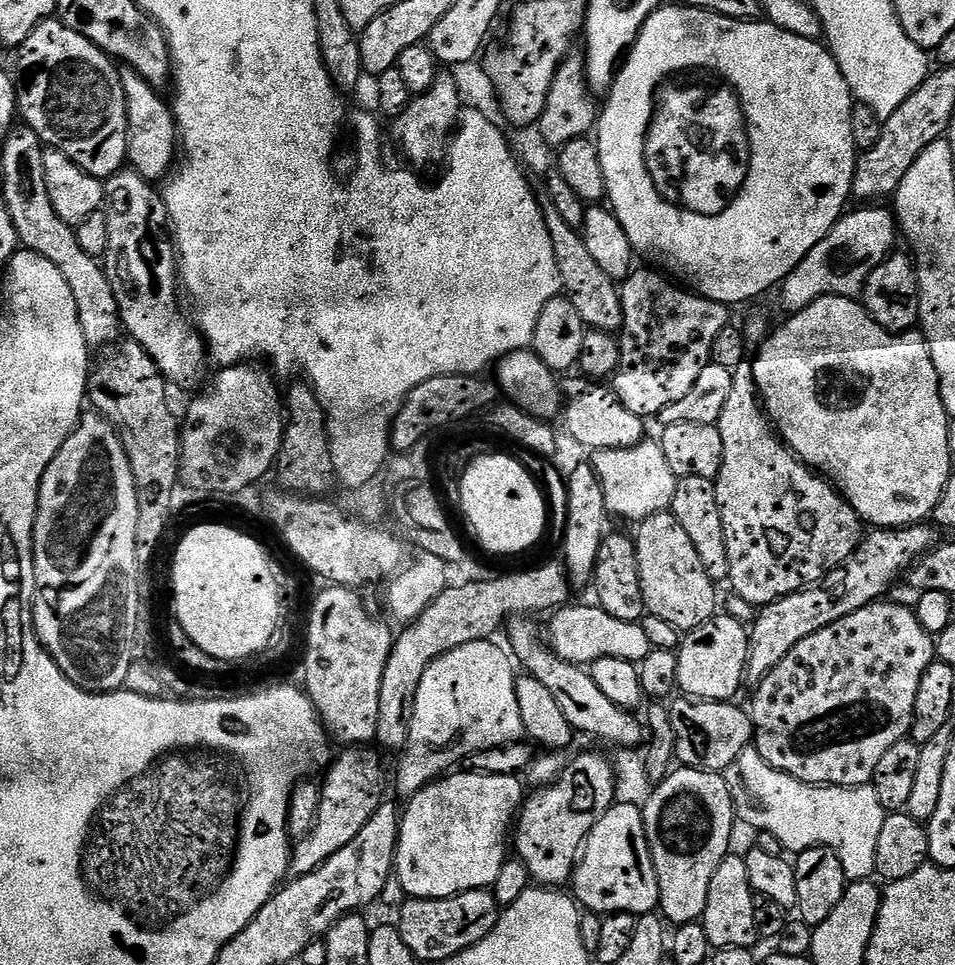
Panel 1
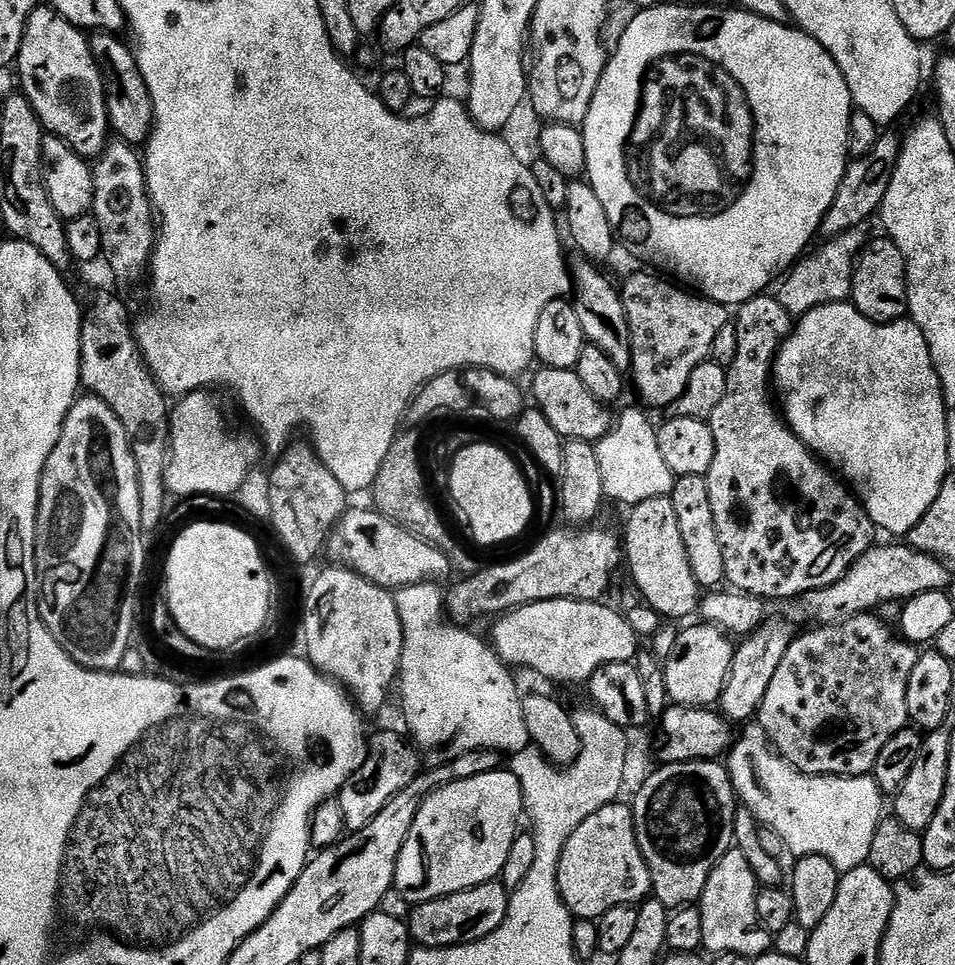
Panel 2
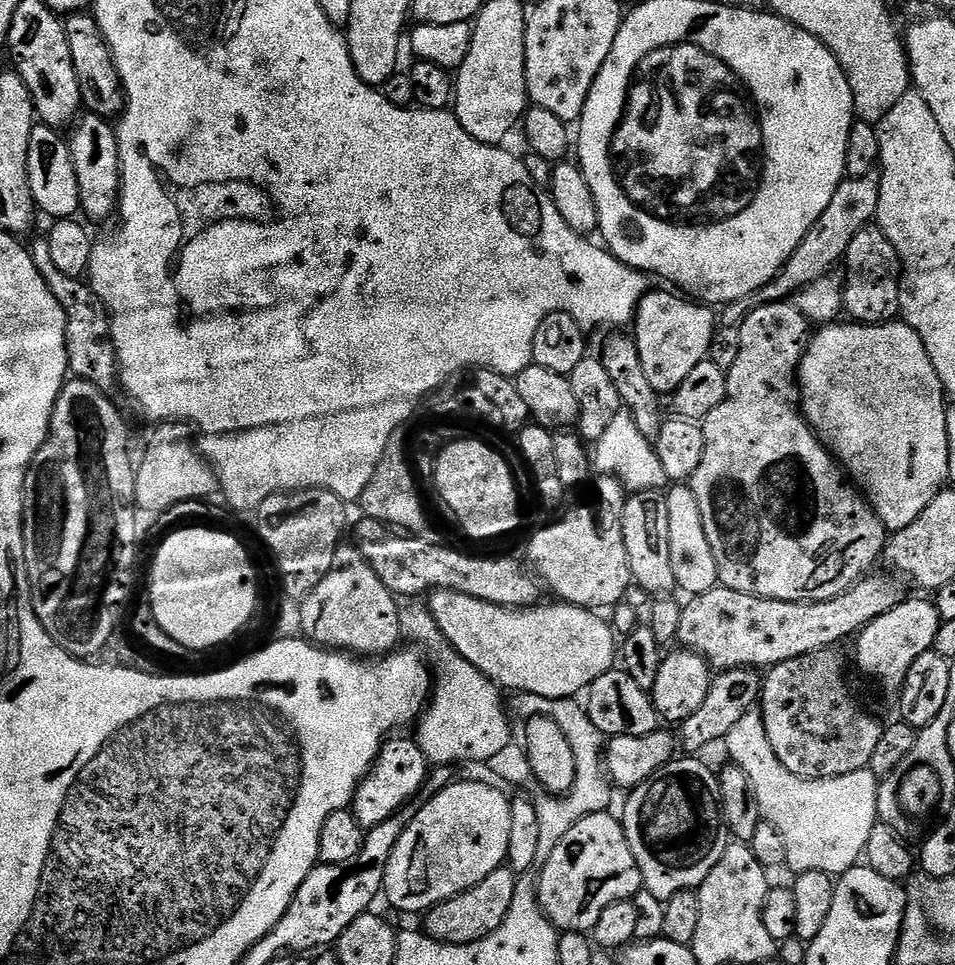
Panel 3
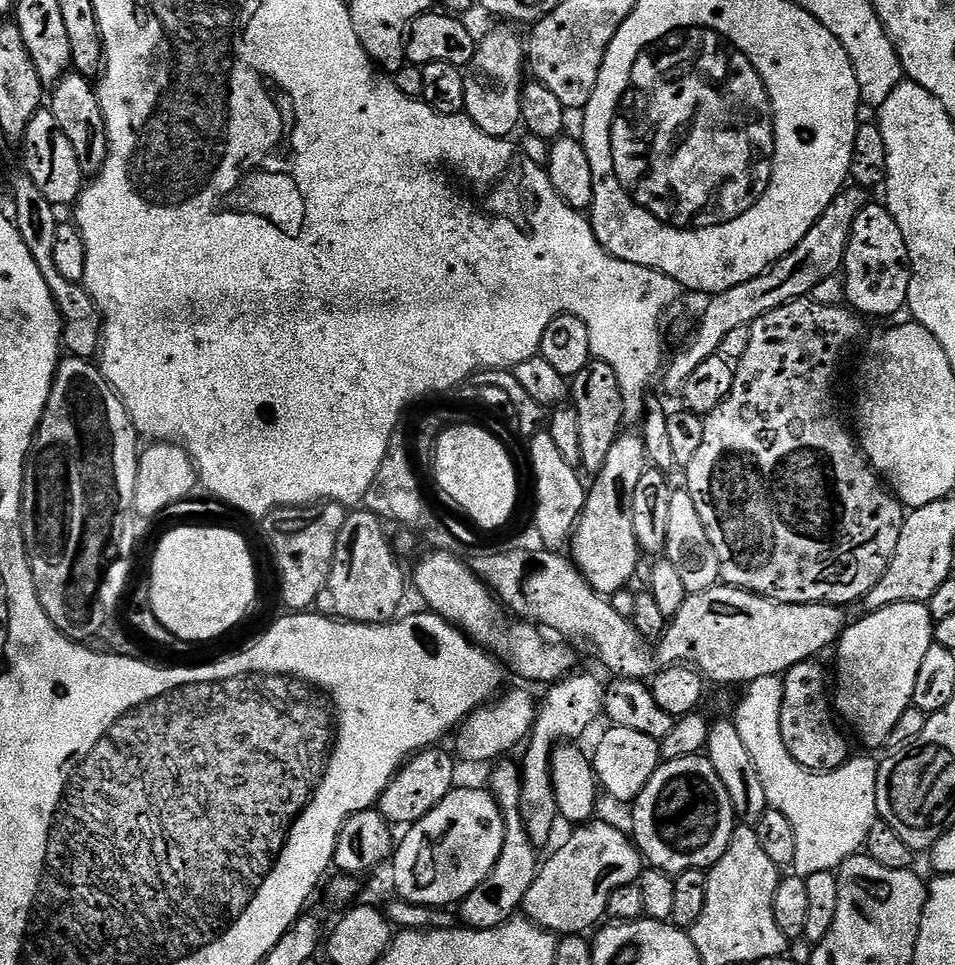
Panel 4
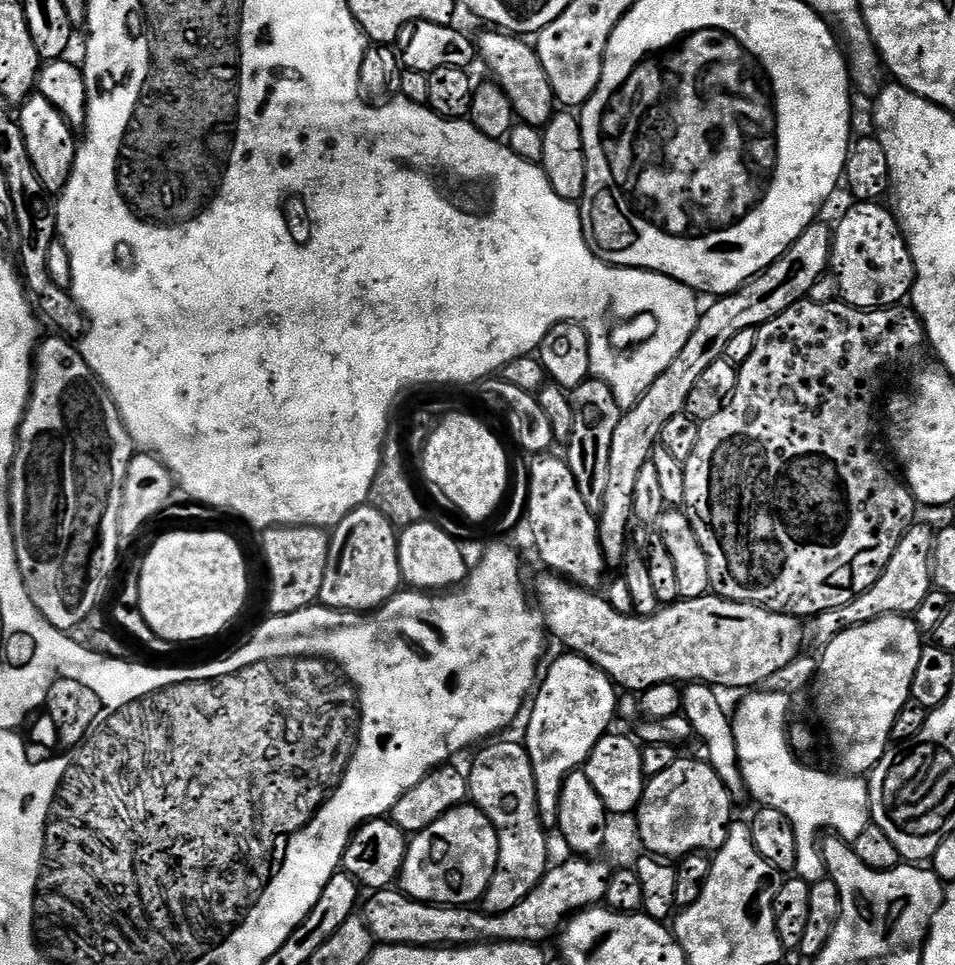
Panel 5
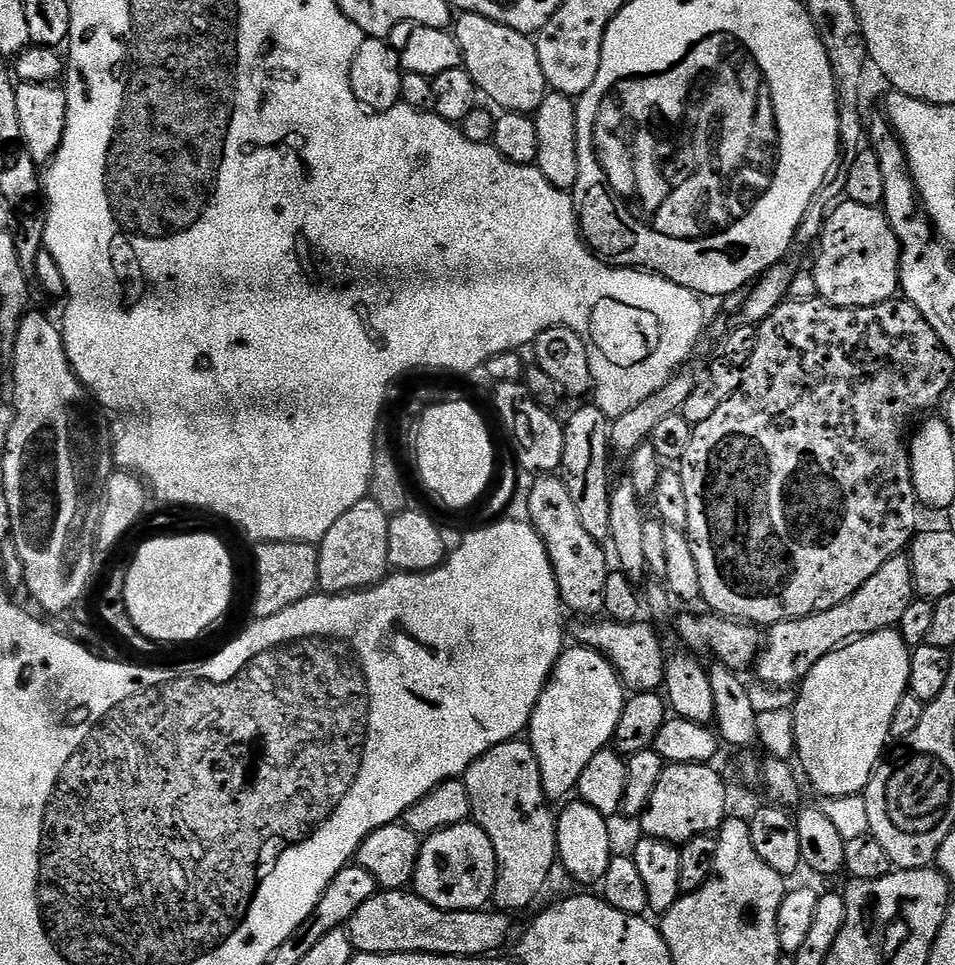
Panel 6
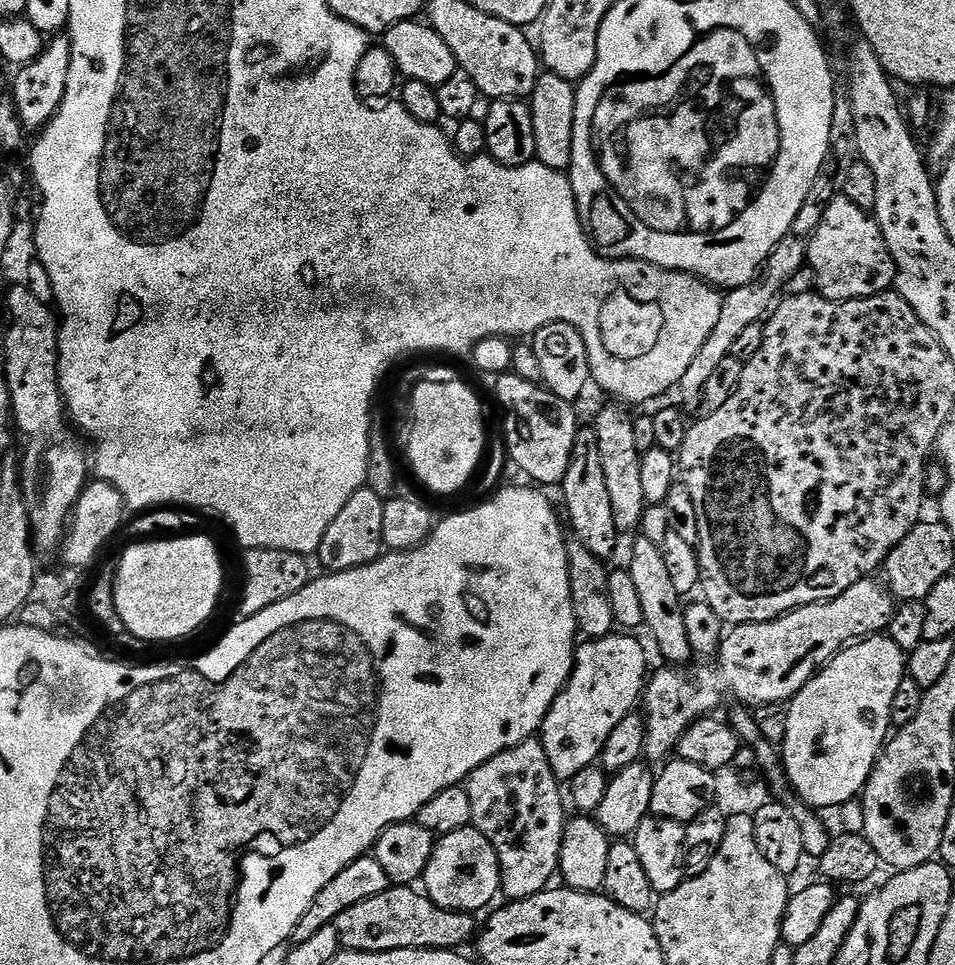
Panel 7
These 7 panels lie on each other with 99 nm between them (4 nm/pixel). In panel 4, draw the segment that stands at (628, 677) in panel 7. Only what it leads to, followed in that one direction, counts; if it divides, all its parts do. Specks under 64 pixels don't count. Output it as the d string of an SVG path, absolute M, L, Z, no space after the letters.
M569 674L563 680L556 681L547 689L544 704L539 705L536 720L526 740L528 749L524 752L524 764L520 773L522 782L522 798L520 813L526 826L526 834L530 842L543 846L552 836L556 828L556 820L560 816L558 802L552 785L552 751L561 742L572 742L580 736L596 719L601 719L604 707L604 688L592 676L576 676Z

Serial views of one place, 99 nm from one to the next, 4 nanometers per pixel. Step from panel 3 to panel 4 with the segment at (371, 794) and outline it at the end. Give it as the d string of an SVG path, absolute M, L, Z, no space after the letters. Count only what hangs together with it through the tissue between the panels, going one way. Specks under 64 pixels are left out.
M433 746L416 753L392 777L378 801L378 810L389 824L393 826L416 824L422 818L426 818L426 814L430 814L430 810L434 810L434 806L438 806L438 802L442 802L442 798L446 798L446 794L452 792L454 788L453 773L457 761L451 751L443 752L442 749L443 747Z

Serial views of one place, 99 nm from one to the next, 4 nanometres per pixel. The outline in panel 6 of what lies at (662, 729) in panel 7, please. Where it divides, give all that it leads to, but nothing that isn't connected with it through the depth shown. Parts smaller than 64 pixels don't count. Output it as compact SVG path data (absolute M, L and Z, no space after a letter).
M904 554L891 556L873 576L862 582L857 592L850 594L850 598L846 598L841 604L797 620L782 620L771 625L757 655L754 672L766 683L777 684L780 688L787 684L799 685L804 676L810 674L812 667L837 646L871 632L896 628L902 614L906 614L906 606L910 606L913 599L911 559Z

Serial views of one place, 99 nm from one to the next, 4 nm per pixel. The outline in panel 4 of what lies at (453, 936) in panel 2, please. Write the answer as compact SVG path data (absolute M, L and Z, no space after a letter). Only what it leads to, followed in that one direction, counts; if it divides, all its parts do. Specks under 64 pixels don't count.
M504 758L492 769L487 787L492 797L498 802L501 812L504 813L504 845L502 854L494 866L494 870L484 879L475 890L461 900L458 911L465 925L478 930L490 930L497 928L500 924L507 924L521 911L526 890L534 882L538 871L538 859L536 860L537 845L530 842L526 834L526 826L522 822L520 813L520 799L522 798L522 782L520 781L521 769L516 768L510 762L511 759Z

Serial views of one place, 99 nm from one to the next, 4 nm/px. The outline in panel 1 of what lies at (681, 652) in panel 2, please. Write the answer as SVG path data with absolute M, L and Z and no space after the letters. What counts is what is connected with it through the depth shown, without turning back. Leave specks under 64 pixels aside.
M717 614L711 620L702 622L702 626L683 633L675 650L679 691L686 696L697 696L699 700L731 701L735 697L732 695L746 684L748 633L746 624L723 614Z

